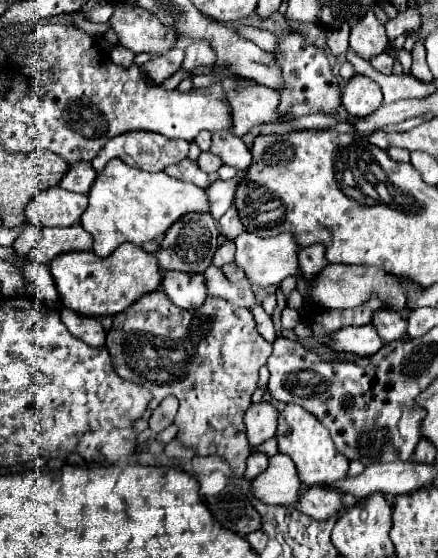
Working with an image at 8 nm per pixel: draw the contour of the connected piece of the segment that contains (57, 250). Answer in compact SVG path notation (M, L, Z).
M80 224L66 226L66 228L42 228L40 240L30 250L30 262L48 264L54 256L72 250L90 250L92 238Z

